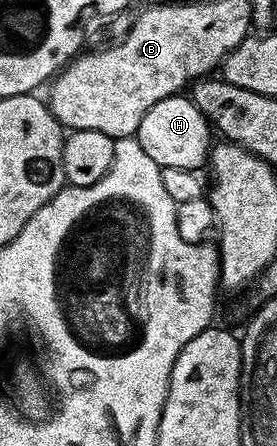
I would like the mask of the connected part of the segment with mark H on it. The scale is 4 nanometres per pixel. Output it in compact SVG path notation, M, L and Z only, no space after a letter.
M184 94L165 97L145 114L142 126L144 130L152 130L152 142L148 140L142 142L144 152L148 153L162 169L196 170L207 165L212 149L212 141L210 142L212 126L191 97Z

